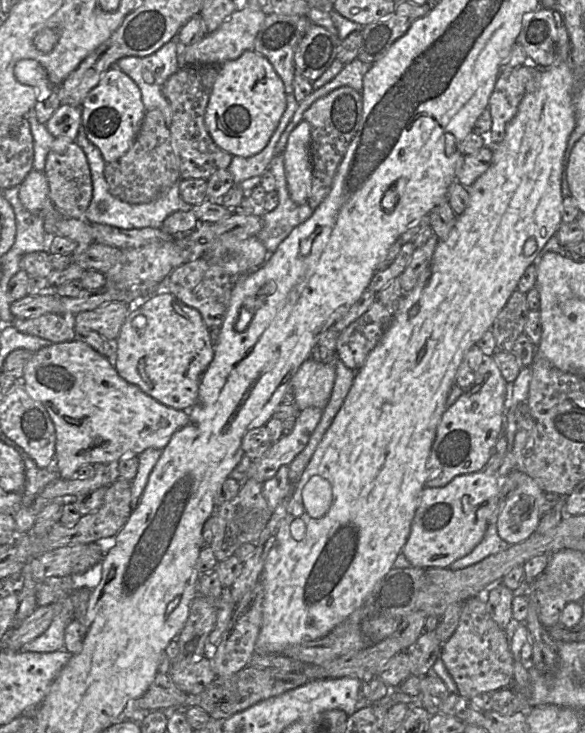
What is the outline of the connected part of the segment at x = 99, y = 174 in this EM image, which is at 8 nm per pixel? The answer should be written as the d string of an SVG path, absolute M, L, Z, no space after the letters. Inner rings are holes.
M82 123L75 142L86 154L92 177L93 197L84 215L84 220L87 222L107 224L120 229L161 228L162 222L171 213L180 210L191 211L192 205L185 202L179 193L179 182L176 182L162 196L150 203L132 204L113 196L104 176L106 162L100 149L87 138ZM100 202L105 203L104 212L99 211L97 208Z

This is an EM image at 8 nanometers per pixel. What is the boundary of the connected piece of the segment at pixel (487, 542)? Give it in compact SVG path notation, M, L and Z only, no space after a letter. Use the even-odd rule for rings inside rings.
M495 509L490 517L490 524L481 542L466 556L449 565L451 570L459 570L476 564L488 556L498 554L510 547L510 544L502 540L497 530L497 517L501 511Z

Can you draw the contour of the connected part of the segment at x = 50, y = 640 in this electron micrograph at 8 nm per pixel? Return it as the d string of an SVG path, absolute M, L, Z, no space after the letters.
M62 610L54 617L47 630L34 640L24 644L20 651L47 653L62 650L64 648L64 630L73 618L72 612Z

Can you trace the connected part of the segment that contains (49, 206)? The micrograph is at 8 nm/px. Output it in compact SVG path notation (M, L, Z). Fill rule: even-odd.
M32 169L19 185L19 199L23 206L42 218L57 210L49 198L49 185L43 171Z

